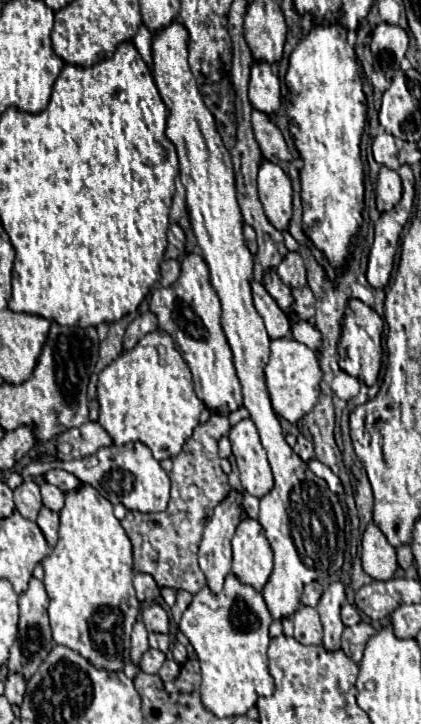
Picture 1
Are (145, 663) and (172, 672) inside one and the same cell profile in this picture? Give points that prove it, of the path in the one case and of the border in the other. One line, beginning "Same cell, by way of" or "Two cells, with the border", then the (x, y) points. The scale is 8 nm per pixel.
Two cells, with the border (157, 675), (161, 667), (163, 666), (163, 663), (165, 662), (167, 656)

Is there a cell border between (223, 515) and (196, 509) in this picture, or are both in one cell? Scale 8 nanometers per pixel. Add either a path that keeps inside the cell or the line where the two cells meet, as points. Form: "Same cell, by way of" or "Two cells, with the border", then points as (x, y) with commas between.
Two cells, with the border (199, 566), (197, 555), (204, 528), (214, 510), (218, 507), (218, 504), (221, 504), (222, 500), (225, 500), (231, 491)

